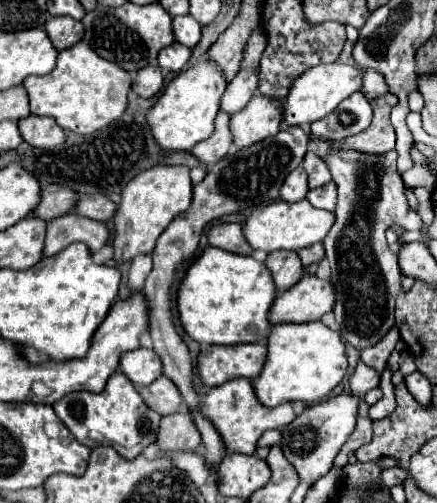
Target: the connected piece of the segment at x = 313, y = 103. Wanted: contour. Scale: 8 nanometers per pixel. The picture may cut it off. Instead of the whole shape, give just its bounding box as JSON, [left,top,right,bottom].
[283,63,363,125]

